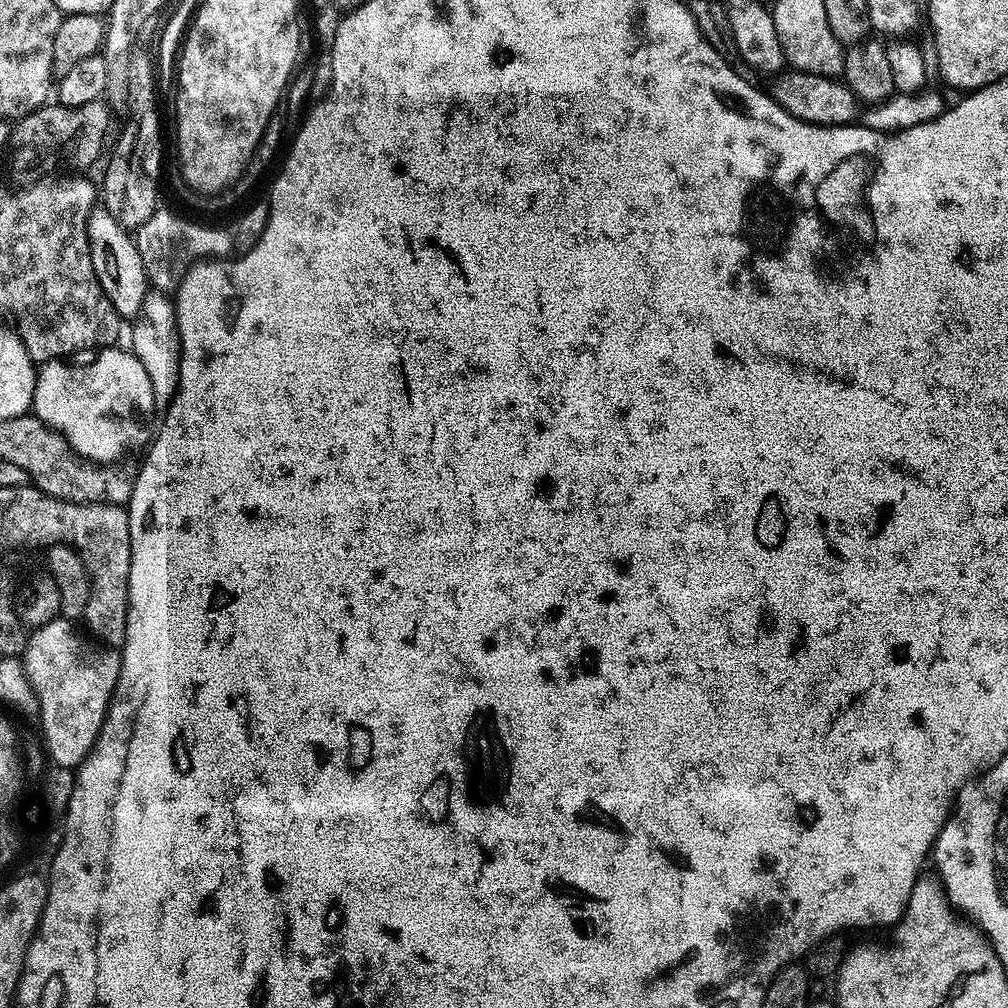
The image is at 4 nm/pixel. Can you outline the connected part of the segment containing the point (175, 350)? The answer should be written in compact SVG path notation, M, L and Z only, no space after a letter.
M149 290L144 295L134 323L131 351L135 352L138 362L142 362L146 375L150 377L157 409L167 409L168 403L174 398L180 377L180 331L176 329L176 305L165 293Z

